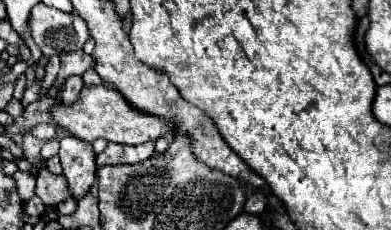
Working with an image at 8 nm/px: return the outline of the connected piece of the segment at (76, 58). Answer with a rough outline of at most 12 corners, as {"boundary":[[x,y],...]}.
{"boundary":[[82,50],[62,56],[52,88],[60,92],[66,78],[82,76],[94,64]]}

